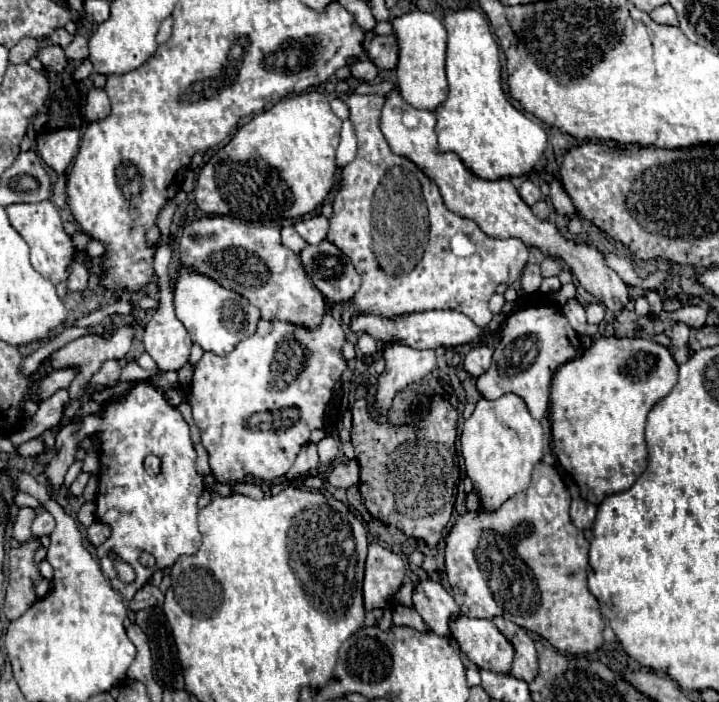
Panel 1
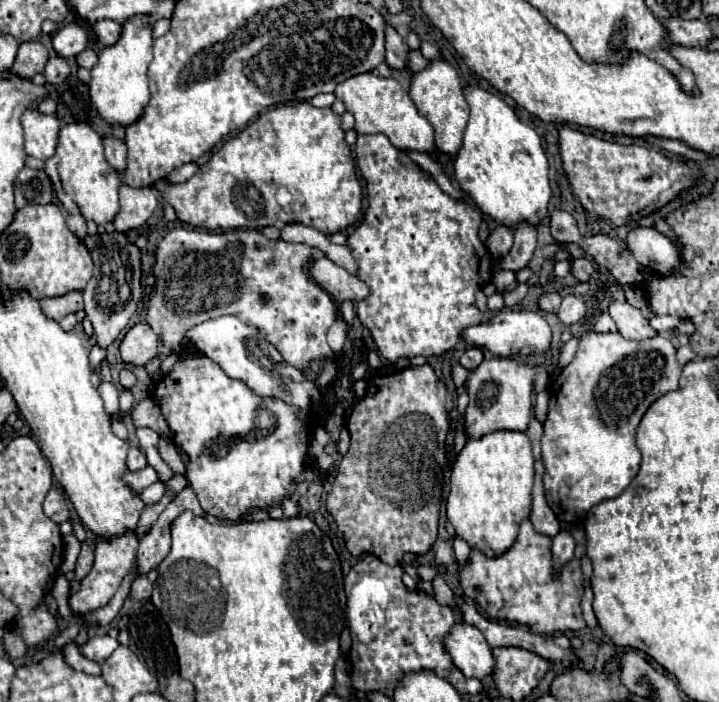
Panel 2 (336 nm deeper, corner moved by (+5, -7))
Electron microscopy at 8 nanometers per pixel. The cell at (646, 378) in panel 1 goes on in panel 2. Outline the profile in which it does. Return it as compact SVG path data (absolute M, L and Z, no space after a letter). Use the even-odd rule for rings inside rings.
M619 332L583 334L573 362L561 370L549 388L549 414L545 420L545 434L541 438L545 500L559 520L577 524L585 520L593 506L603 500L617 498L617 494L629 486L641 464L641 454L635 446L635 430L641 416L657 398L679 388L679 376L681 366L675 358L675 348L667 338L655 336L645 342L633 342L623 338Z

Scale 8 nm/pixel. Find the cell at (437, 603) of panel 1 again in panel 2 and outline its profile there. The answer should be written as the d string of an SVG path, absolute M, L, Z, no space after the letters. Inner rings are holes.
M457 622L445 638L445 646L455 666L465 674L465 678L483 680L485 676L493 676L493 648L487 644L483 634L475 626Z

